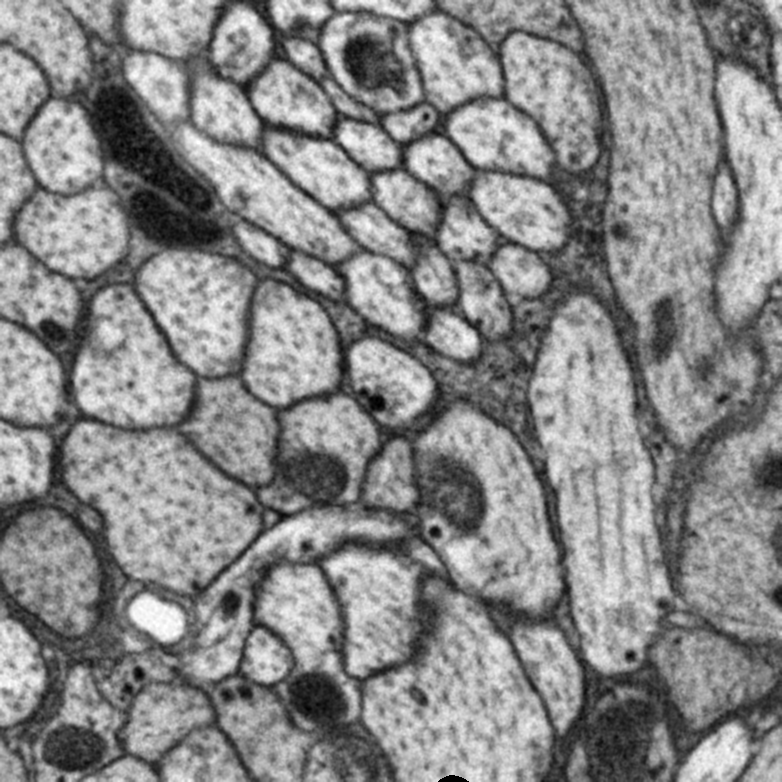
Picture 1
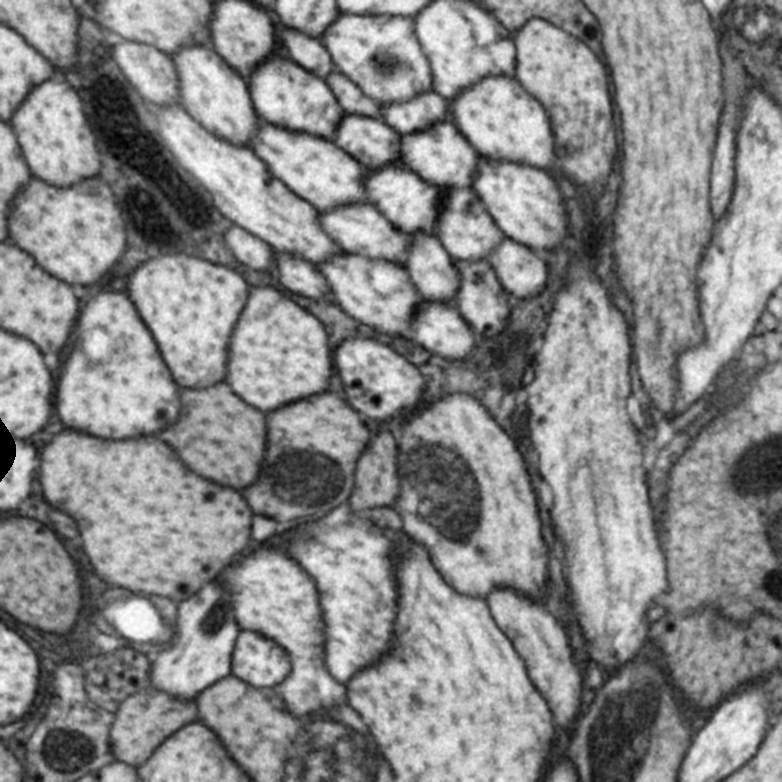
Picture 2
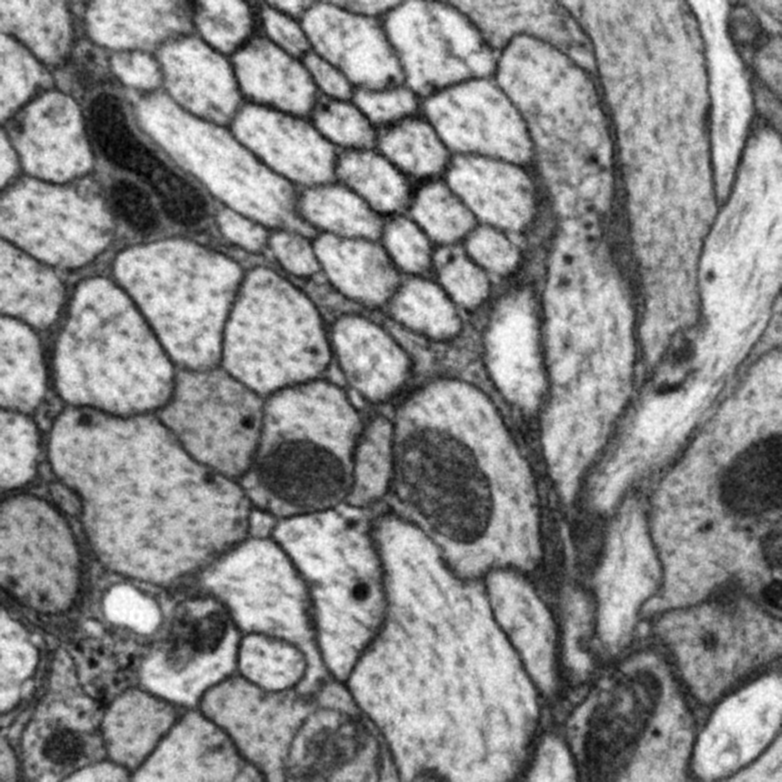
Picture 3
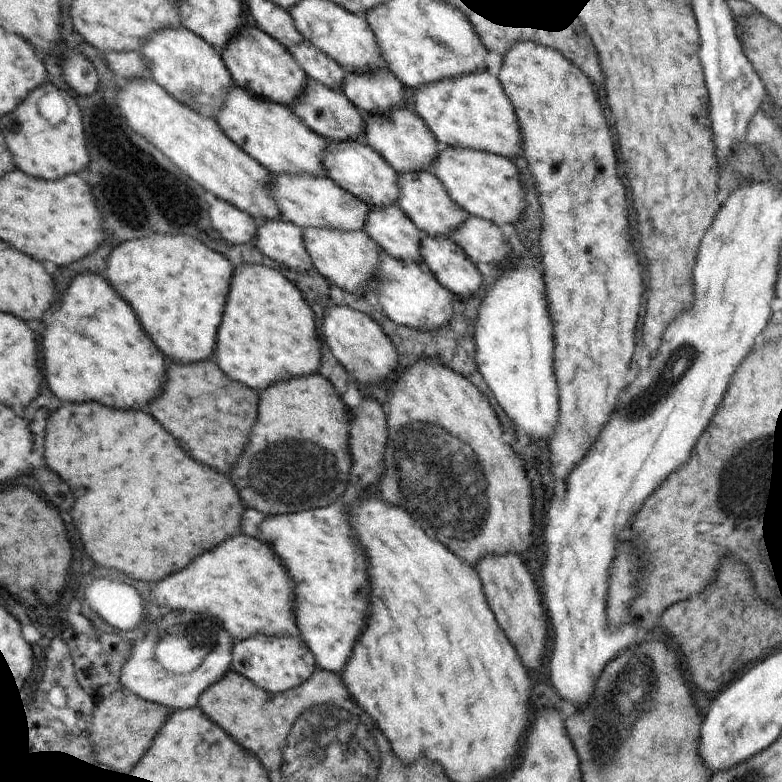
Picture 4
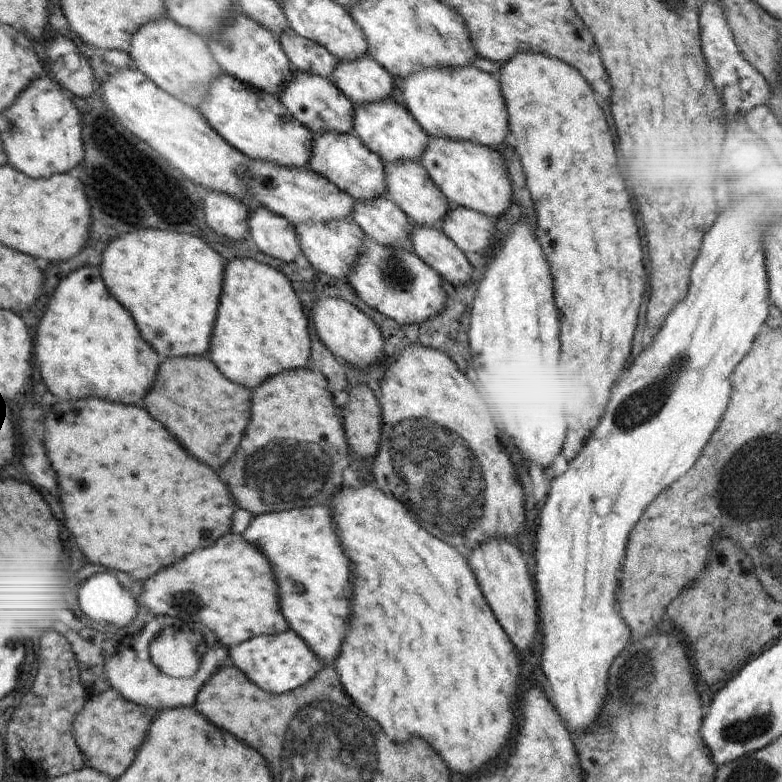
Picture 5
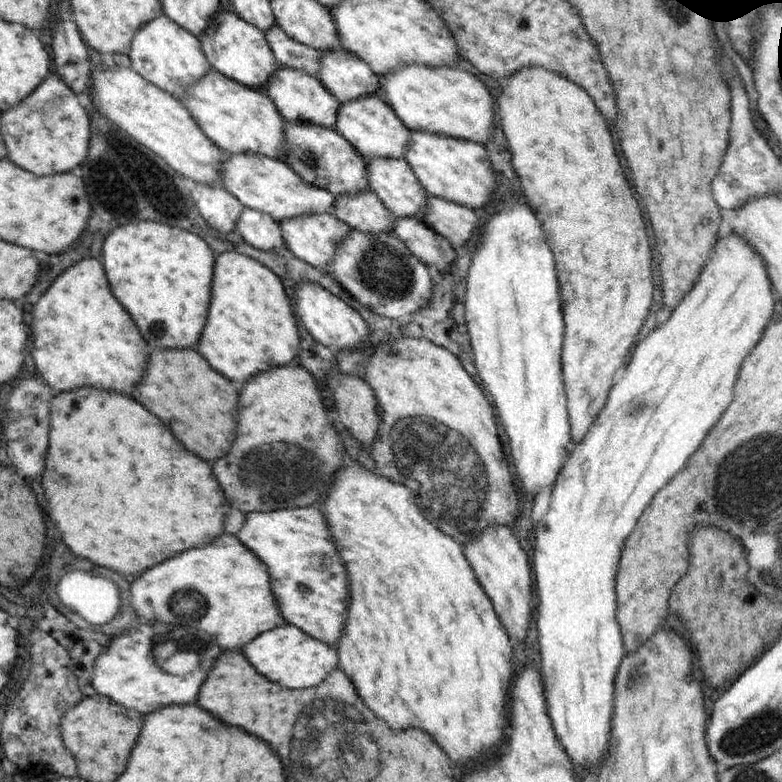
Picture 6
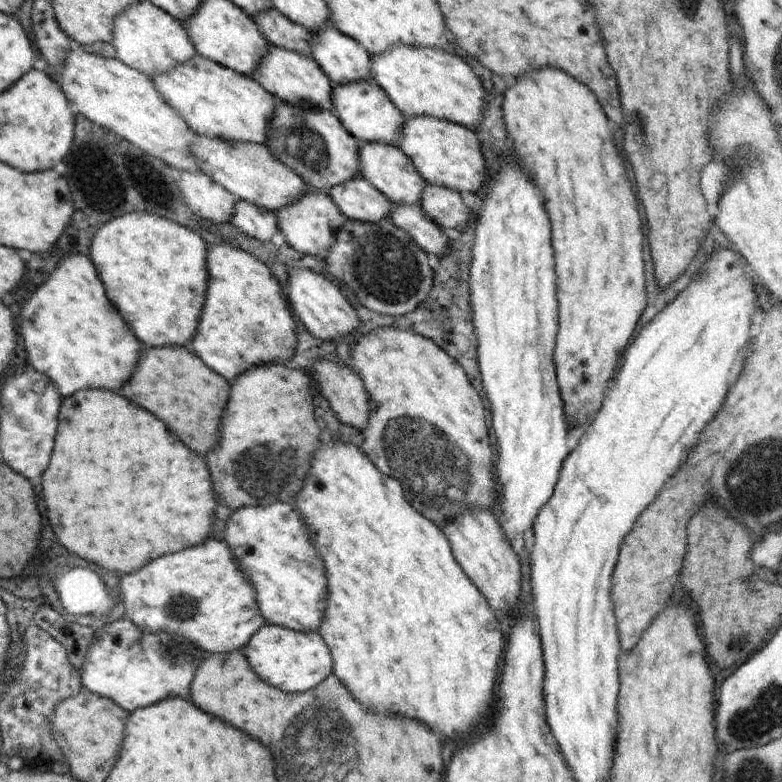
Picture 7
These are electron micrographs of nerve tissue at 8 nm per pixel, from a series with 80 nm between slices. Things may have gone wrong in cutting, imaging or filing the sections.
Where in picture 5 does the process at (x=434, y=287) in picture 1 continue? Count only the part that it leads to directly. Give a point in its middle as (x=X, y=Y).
(x=383, y=221)

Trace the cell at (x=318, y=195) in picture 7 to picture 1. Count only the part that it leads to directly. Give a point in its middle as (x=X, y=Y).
(x=382, y=292)

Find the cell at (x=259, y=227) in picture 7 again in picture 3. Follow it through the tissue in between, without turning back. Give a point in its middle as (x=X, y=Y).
(x=294, y=252)

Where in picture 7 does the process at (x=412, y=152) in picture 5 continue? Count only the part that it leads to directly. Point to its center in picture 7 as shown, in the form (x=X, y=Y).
(x=365, y=111)

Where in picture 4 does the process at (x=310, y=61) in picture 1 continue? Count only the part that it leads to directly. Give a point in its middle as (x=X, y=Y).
(x=276, y=22)

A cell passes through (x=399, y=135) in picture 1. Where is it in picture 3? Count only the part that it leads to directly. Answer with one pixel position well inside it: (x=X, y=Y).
(x=383, y=109)

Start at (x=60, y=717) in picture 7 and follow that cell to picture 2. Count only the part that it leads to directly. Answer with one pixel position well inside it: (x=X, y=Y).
(x=143, y=722)

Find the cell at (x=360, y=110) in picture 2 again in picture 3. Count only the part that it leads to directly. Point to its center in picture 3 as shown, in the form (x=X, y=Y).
(x=332, y=84)

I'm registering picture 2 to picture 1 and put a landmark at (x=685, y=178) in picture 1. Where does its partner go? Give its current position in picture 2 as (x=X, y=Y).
(x=686, y=178)

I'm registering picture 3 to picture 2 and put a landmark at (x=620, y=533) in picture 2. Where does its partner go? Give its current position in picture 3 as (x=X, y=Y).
(x=623, y=541)

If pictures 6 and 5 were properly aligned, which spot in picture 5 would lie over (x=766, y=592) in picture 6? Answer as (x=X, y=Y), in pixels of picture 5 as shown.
(x=773, y=586)

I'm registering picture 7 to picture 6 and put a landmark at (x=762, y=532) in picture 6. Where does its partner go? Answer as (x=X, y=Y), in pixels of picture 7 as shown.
(x=772, y=530)

